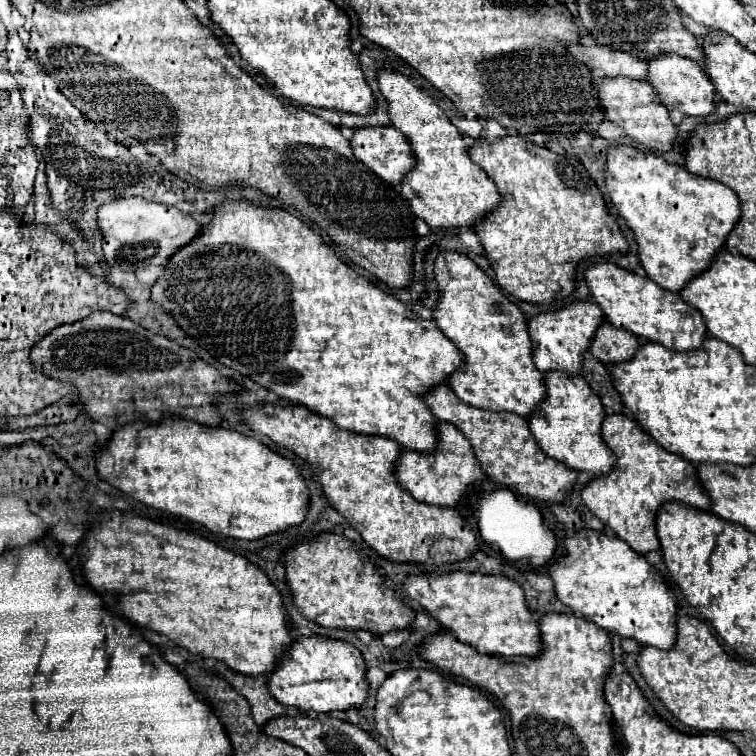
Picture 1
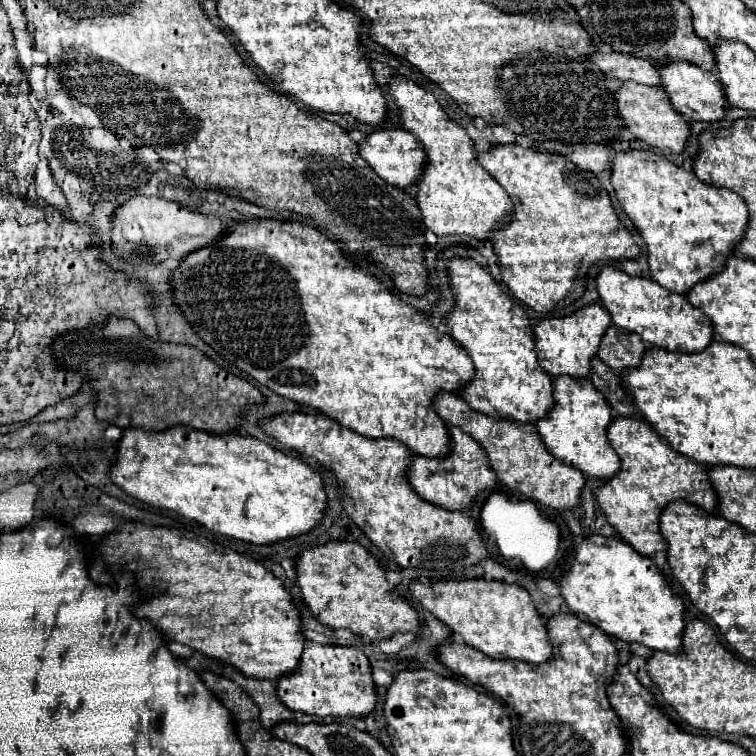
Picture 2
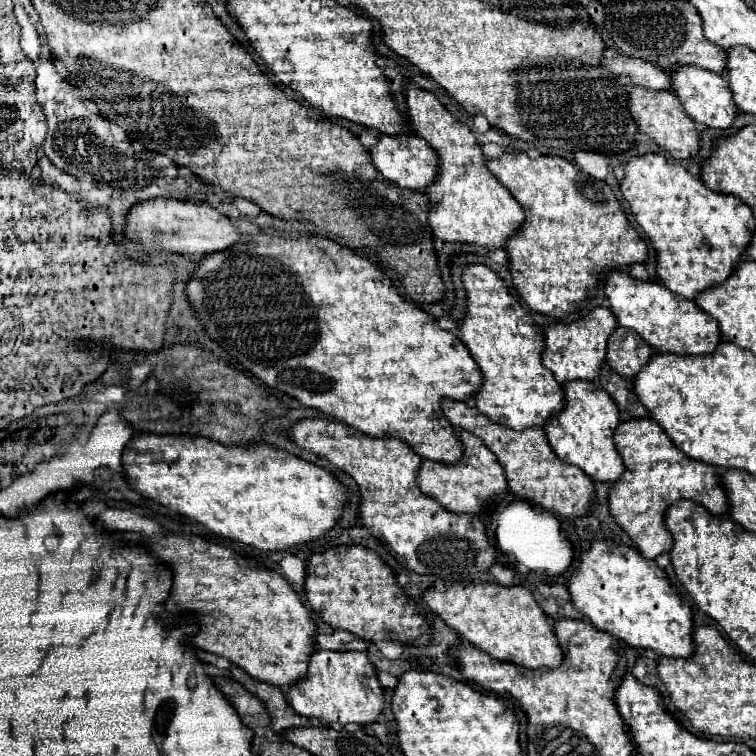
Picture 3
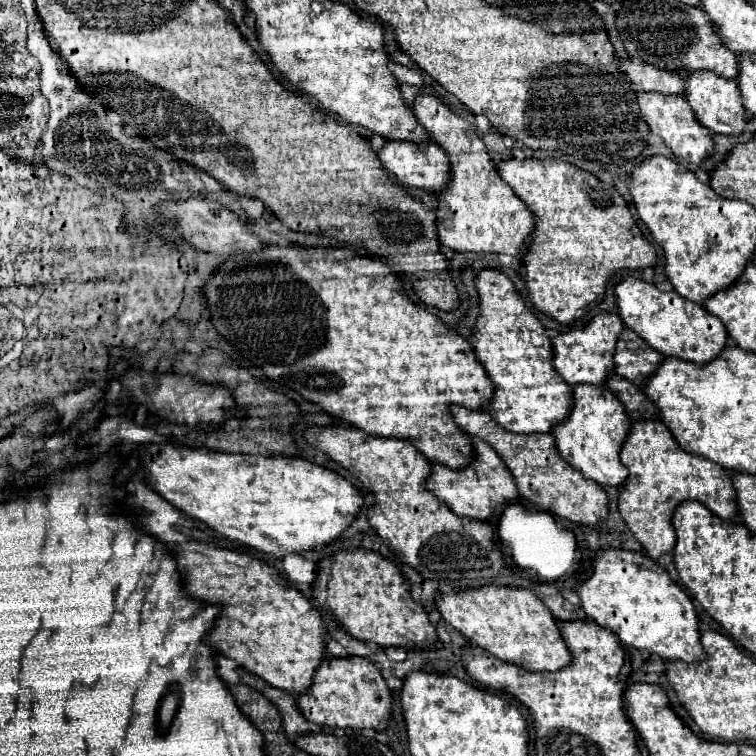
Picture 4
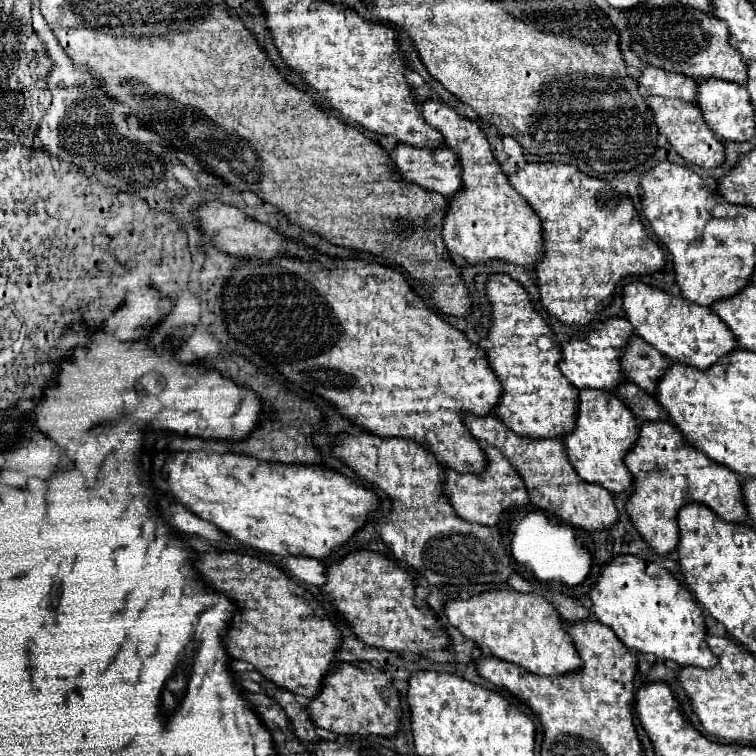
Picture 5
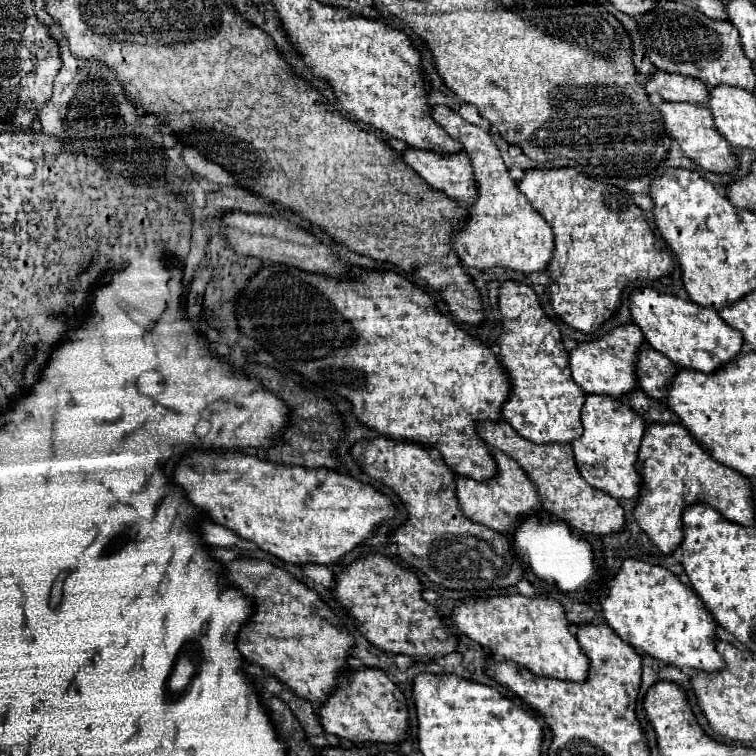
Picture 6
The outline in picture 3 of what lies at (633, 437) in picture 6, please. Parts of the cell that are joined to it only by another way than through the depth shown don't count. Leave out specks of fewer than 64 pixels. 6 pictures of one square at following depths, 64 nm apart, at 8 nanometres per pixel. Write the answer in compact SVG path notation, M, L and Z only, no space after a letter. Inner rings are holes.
M590 380L564 382L564 408L544 424L544 434L556 456L572 466L582 468L594 482L616 482L624 472L620 454L616 452L612 434L620 424L620 414L606 390Z

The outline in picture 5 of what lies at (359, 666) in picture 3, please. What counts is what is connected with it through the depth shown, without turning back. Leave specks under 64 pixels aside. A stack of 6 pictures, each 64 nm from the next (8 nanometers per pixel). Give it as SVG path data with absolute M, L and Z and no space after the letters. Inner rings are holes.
M342 662L322 680L320 692L306 706L310 720L338 734L392 736L400 720L400 698L382 670L370 662Z

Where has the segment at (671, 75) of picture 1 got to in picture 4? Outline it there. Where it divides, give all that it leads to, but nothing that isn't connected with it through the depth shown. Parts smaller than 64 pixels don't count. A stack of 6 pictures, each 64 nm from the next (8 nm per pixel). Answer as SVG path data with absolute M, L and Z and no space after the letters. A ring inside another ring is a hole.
M694 70L684 78L684 82L686 82L684 98L690 104L690 108L694 110L696 118L702 126L706 126L708 130L712 130L716 134L740 134L744 130L744 122L748 116L742 106L734 80L726 80L708 70Z

